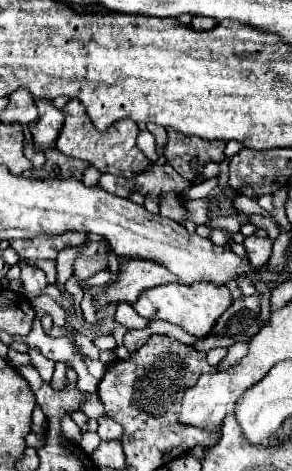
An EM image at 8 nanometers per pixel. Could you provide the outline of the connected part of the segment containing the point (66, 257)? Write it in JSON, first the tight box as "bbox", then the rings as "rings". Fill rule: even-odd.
{"bbox":[57,248,77,282],"rings":[[[67,248],[57,256],[57,282],[67,282],[71,278],[73,260],[77,258],[77,248]]]}

